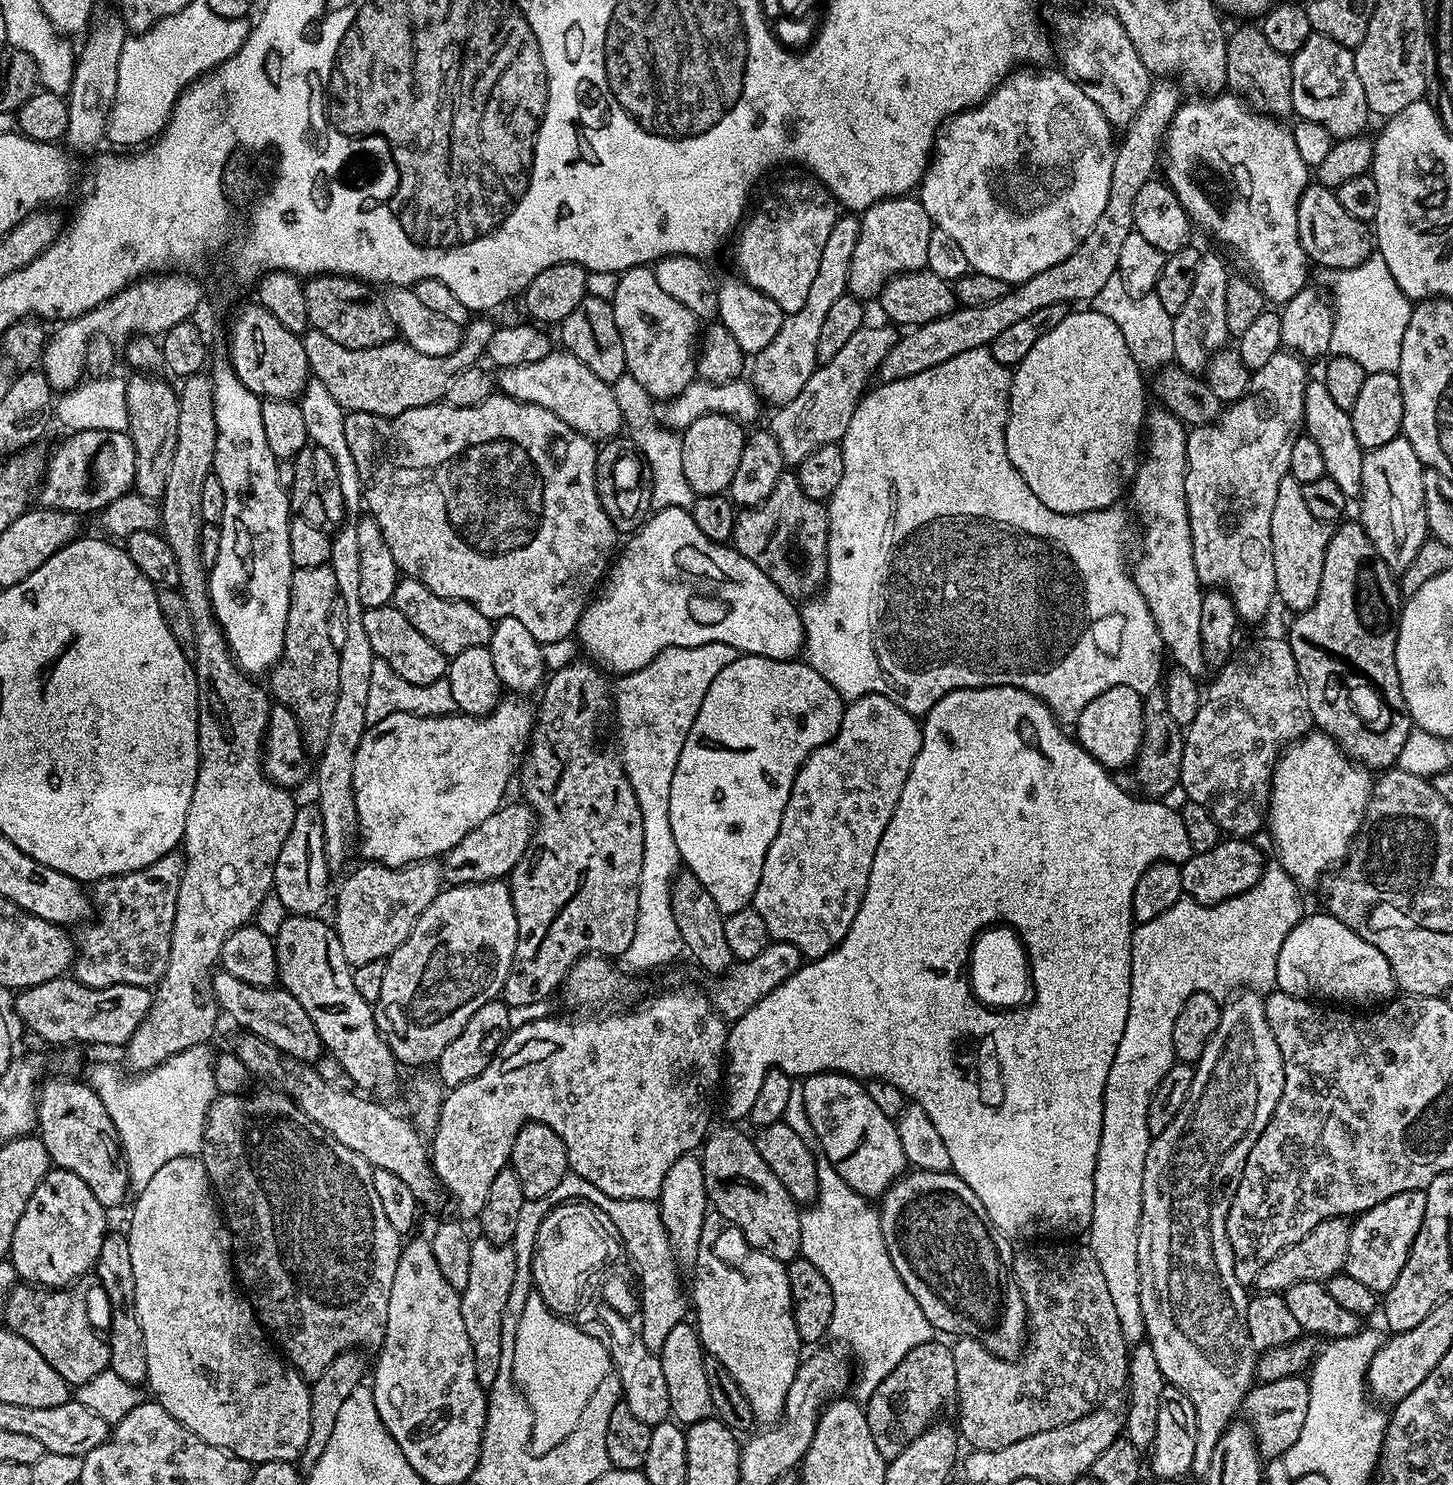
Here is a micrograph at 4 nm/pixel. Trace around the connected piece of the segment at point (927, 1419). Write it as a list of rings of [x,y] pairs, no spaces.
[[[940,1338],[926,1341],[922,1346],[914,1346],[886,1378],[874,1390],[874,1394],[866,1401],[866,1411],[870,1422],[870,1435],[874,1437],[874,1447],[887,1462],[898,1458],[918,1434],[928,1429],[929,1424],[948,1403],[957,1399],[956,1375],[954,1374],[954,1354],[951,1347],[943,1344]]]

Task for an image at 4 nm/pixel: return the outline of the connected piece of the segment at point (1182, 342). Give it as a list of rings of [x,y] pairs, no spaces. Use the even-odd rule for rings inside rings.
[[[1201,255],[1190,294],[1187,295],[1182,310],[1178,310],[1178,314],[1173,316],[1173,361],[1187,372],[1203,373],[1212,355],[1229,343],[1226,326],[1226,282],[1229,275],[1230,269],[1218,257]]]

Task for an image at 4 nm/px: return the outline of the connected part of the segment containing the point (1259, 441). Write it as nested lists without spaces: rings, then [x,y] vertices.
[[[1281,350],[1274,354],[1274,358],[1270,358],[1270,362],[1266,362],[1266,366],[1255,369],[1251,373],[1250,379],[1248,381],[1248,389],[1246,394],[1241,400],[1235,400],[1230,405],[1227,405],[1221,411],[1220,417],[1215,420],[1212,424],[1203,424],[1197,428],[1192,428],[1188,433],[1188,441],[1186,442],[1186,474],[1184,475],[1184,485],[1186,486],[1186,502],[1188,503],[1188,525],[1190,526],[1190,538],[1192,539],[1192,557],[1194,558],[1194,570],[1198,574],[1201,585],[1211,586],[1216,590],[1223,590],[1227,592],[1229,598],[1234,602],[1236,607],[1237,617],[1241,621],[1244,620],[1260,620],[1268,612],[1268,607],[1271,606],[1272,600],[1274,604],[1274,597],[1276,596],[1276,579],[1274,578],[1274,550],[1272,549],[1272,543],[1270,542],[1270,518],[1274,514],[1274,501],[1278,499],[1278,485],[1282,482],[1282,478],[1288,475],[1288,467],[1290,466],[1290,449],[1294,447],[1294,442],[1298,437],[1304,432],[1304,398],[1306,396],[1306,386],[1310,379],[1310,373],[1307,372],[1305,361],[1301,357],[1297,356],[1295,352],[1289,352],[1287,350]]]

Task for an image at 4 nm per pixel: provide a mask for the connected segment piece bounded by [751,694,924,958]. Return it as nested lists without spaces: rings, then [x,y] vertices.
[[[870,694],[851,701],[844,709],[842,726],[835,738],[818,746],[808,755],[808,761],[800,767],[800,773],[794,778],[794,786],[790,790],[790,798],[782,814],[782,826],[778,826],[778,834],[774,842],[770,842],[770,850],[766,850],[766,862],[762,862],[762,878],[758,882],[758,890],[751,903],[751,907],[756,908],[758,914],[762,914],[762,922],[766,922],[766,930],[773,941],[785,940],[787,944],[794,945],[804,958],[816,958],[821,955],[822,950],[831,950],[843,945],[854,918],[860,914],[860,903],[865,900],[870,866],[874,866],[874,850],[878,850],[878,842],[882,842],[882,834],[889,828],[890,818],[897,811],[898,798],[902,798],[902,788],[906,786],[910,766],[914,766],[914,760],[918,758],[918,750],[923,739],[922,724],[917,717],[902,710],[902,706],[890,702],[890,698]]]

